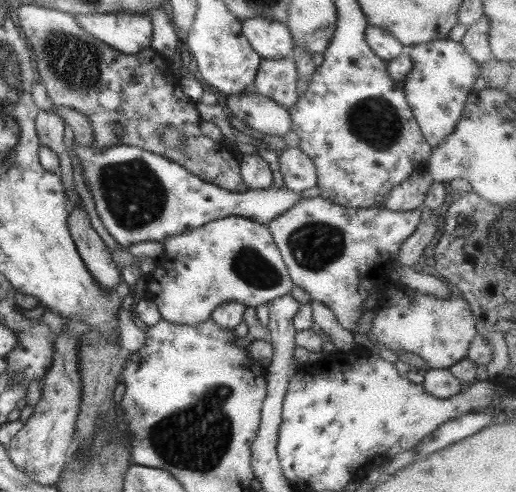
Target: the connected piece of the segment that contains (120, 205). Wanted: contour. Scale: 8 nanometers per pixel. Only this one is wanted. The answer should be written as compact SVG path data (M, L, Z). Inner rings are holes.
M73 142L72 150L81 164L81 176L84 178L91 198L93 198L95 212L105 230L121 248L146 240L161 243L164 238L199 228L207 222L228 216L248 218L251 222L267 226L274 216L287 210L294 202L301 199L297 192L274 186L264 189L248 189L240 193L229 192L193 176L182 166L167 160L167 158L150 153L138 146L117 145L94 149L91 146L82 147Z

